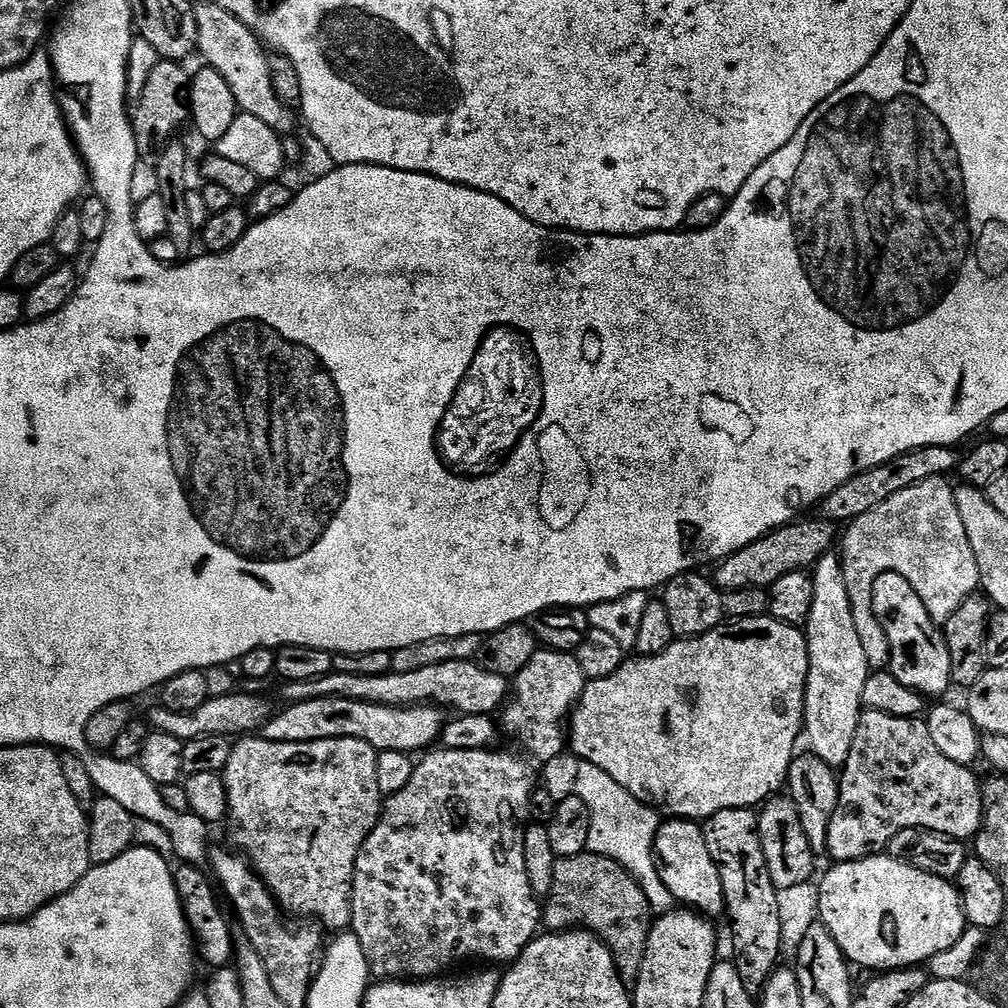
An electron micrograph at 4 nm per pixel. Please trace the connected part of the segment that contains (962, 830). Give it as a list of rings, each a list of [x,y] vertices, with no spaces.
[[[861,711],[858,730],[854,734],[854,746],[850,746],[850,758],[846,758],[840,778],[840,797],[838,806],[834,810],[834,818],[830,818],[830,830],[828,831],[828,850],[827,855],[833,856],[831,859],[836,862],[845,860],[865,860],[867,856],[875,856],[887,844],[892,841],[896,832],[901,832],[907,828],[921,828],[937,832],[943,836],[949,836],[955,840],[965,842],[971,841],[980,829],[980,823],[984,820],[984,793],[982,791],[981,777],[976,777],[972,773],[973,769],[966,764],[954,762],[951,758],[946,758],[938,747],[934,746],[934,741],[930,738],[930,730],[923,719],[917,718],[894,718],[894,714],[882,714],[881,712]]]

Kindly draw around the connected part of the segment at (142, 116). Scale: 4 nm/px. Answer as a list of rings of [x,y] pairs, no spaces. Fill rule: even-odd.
[[[163,58],[155,61],[157,64],[148,72],[144,85],[140,88],[140,97],[135,97],[134,107],[130,112],[132,129],[136,145],[141,157],[155,158],[163,152],[164,148],[177,139],[183,124],[187,125],[190,120],[188,106],[188,86],[190,72],[184,69],[183,63]]]

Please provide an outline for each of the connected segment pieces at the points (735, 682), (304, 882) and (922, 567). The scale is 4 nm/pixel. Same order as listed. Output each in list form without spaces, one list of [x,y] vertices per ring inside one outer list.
[[[771,614],[745,616],[735,622],[725,622],[701,636],[673,639],[672,645],[657,656],[637,655],[635,659],[625,659],[624,665],[610,674],[610,678],[598,678],[585,683],[584,693],[572,710],[570,727],[566,732],[570,752],[572,748],[577,761],[598,766],[598,770],[606,770],[606,774],[610,774],[610,778],[614,778],[618,786],[634,794],[634,798],[638,798],[649,808],[659,810],[665,817],[697,822],[710,819],[718,814],[718,810],[755,809],[763,805],[765,800],[773,799],[787,785],[788,771],[798,755],[796,743],[799,740],[801,743],[802,740],[806,682],[810,670],[808,638],[797,625],[776,620]]]
[[[253,734],[237,739],[232,745],[230,760],[223,770],[224,785],[228,791],[228,816],[232,825],[228,836],[232,839],[231,847],[239,850],[252,865],[252,871],[260,877],[263,884],[285,913],[293,912],[296,918],[311,918],[325,929],[344,930],[352,923],[352,879],[358,862],[358,854],[366,838],[374,830],[382,815],[382,797],[378,790],[378,753],[366,742],[358,738],[330,738],[314,742],[274,742],[265,740],[263,735]]]
[[[935,476],[926,478],[926,482],[918,482],[918,486],[906,486],[906,490],[886,498],[882,506],[874,506],[874,510],[862,514],[843,529],[844,552],[839,553],[839,558],[844,566],[846,594],[850,594],[850,606],[854,610],[854,626],[858,630],[862,650],[866,650],[869,669],[884,670],[890,664],[886,630],[882,630],[872,605],[872,591],[878,574],[902,574],[902,578],[906,578],[906,582],[918,590],[932,621],[941,626],[950,618],[950,614],[954,614],[954,610],[958,610],[958,606],[962,606],[962,602],[966,602],[968,596],[980,588],[980,567],[974,558],[970,538],[966,538],[966,526],[962,526],[962,514],[958,510],[953,485],[948,485],[948,482],[945,477]]]

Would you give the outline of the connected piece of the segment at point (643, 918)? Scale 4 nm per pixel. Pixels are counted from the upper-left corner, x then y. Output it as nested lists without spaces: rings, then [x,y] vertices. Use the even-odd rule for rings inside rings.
[[[587,851],[577,856],[562,856],[554,866],[554,882],[550,894],[542,904],[542,924],[548,932],[566,932],[569,930],[587,930],[595,932],[605,944],[616,963],[622,982],[635,985],[642,970],[642,958],[646,954],[648,930],[654,919],[654,913],[642,886],[618,862],[602,854]]]

